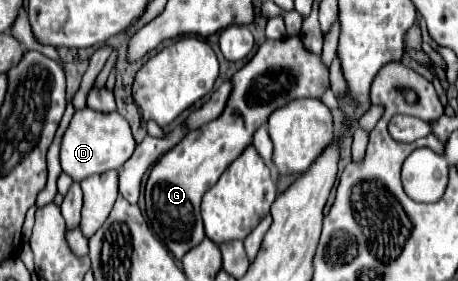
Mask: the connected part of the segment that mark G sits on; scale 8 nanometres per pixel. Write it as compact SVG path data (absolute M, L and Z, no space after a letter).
M289 36L285 40L265 40L255 52L255 56L233 76L233 92L223 114L203 124L201 128L191 130L175 148L171 148L169 152L161 156L161 160L151 168L151 174L145 186L145 204L147 204L145 212L157 238L171 250L171 254L177 260L181 260L185 252L189 252L203 240L205 232L203 232L203 220L201 220L201 208L199 208L201 198L219 180L223 170L245 150L255 130L267 122L273 110L285 106L287 100L319 98L327 86L329 86L329 70L321 64L319 56L305 52L299 36Z

